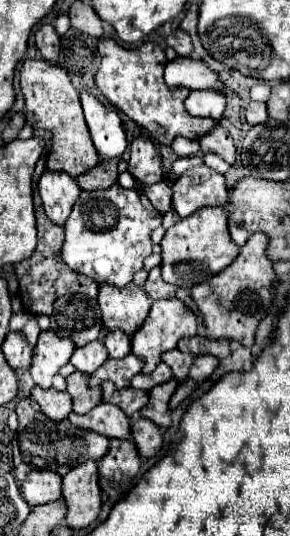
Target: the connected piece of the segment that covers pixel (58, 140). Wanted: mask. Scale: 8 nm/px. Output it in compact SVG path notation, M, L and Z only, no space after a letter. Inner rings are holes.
M25 60L21 68L21 92L25 96L27 124L49 130L53 134L53 148L47 156L47 170L63 170L73 178L91 170L99 162L99 154L95 146L91 146L79 92L71 84L69 74L47 60Z

